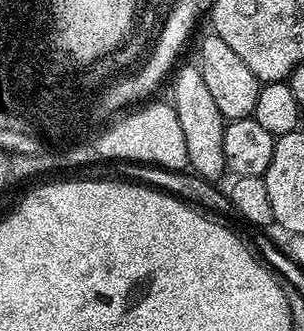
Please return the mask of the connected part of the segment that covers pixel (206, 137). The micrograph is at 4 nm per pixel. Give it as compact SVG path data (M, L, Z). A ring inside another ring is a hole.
M198 66L182 67L178 68L177 74L174 76L173 84L175 83L175 88L172 89L172 97L170 96L170 98L173 100L173 106L177 113L177 121L181 121L181 130L185 133L187 161L190 170L198 178L204 181L219 181L215 179L221 178L227 171L227 166L225 165L225 141L223 140L225 120L221 109L217 109L217 104L213 102L213 97L210 95L207 86L205 86L205 81L201 77Z

